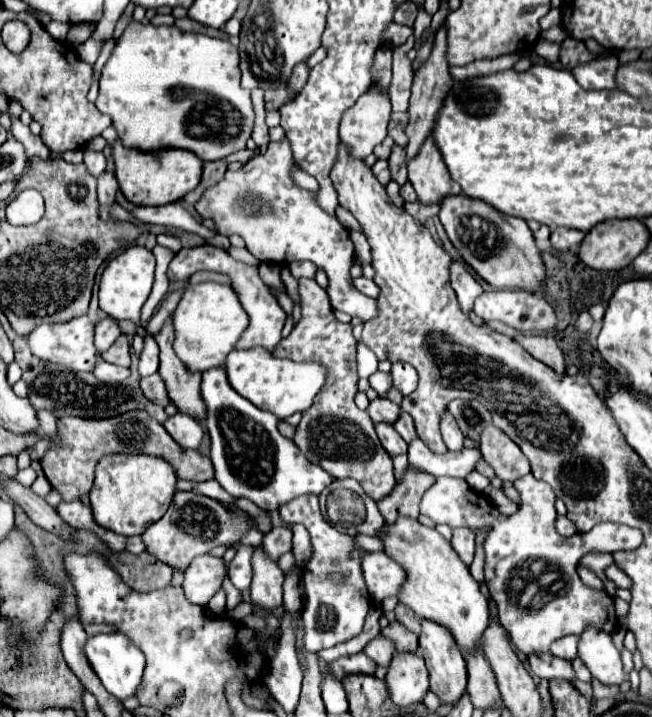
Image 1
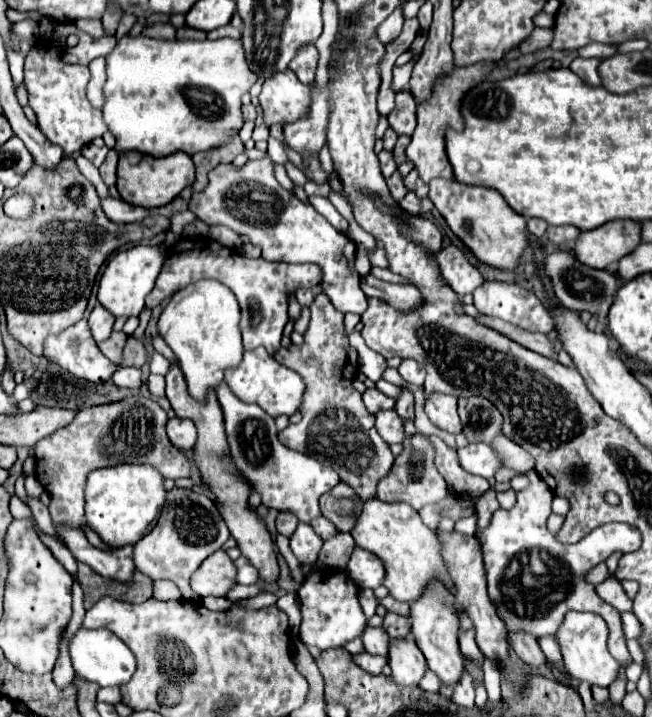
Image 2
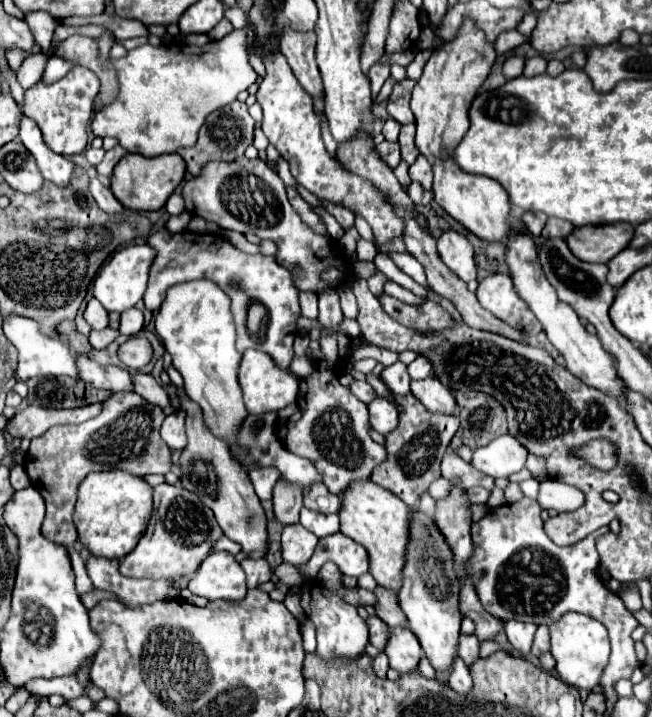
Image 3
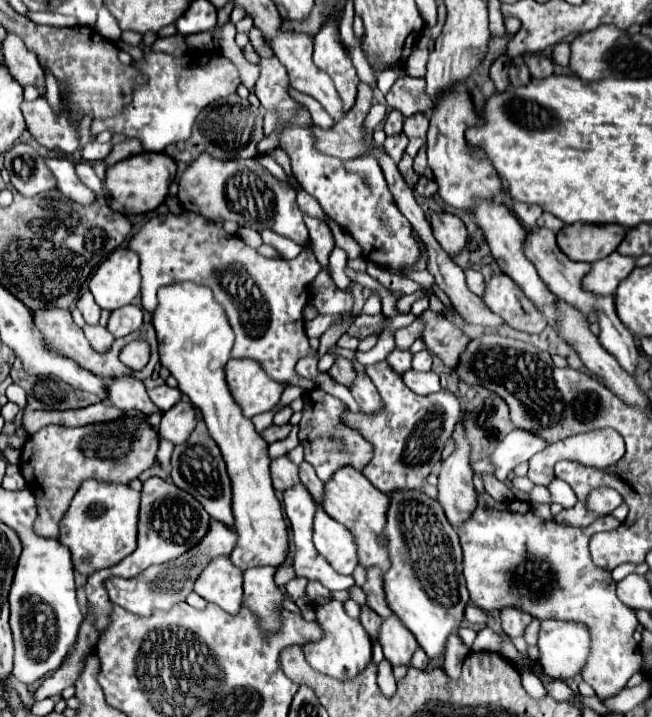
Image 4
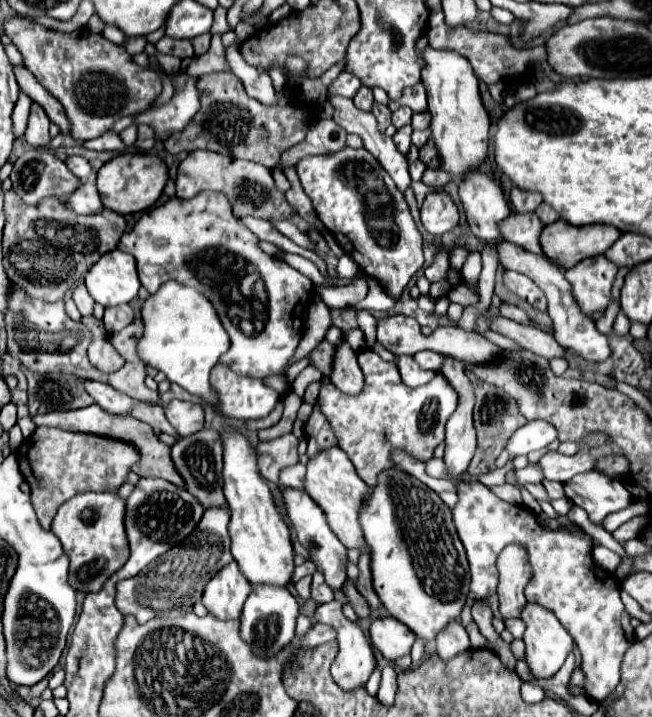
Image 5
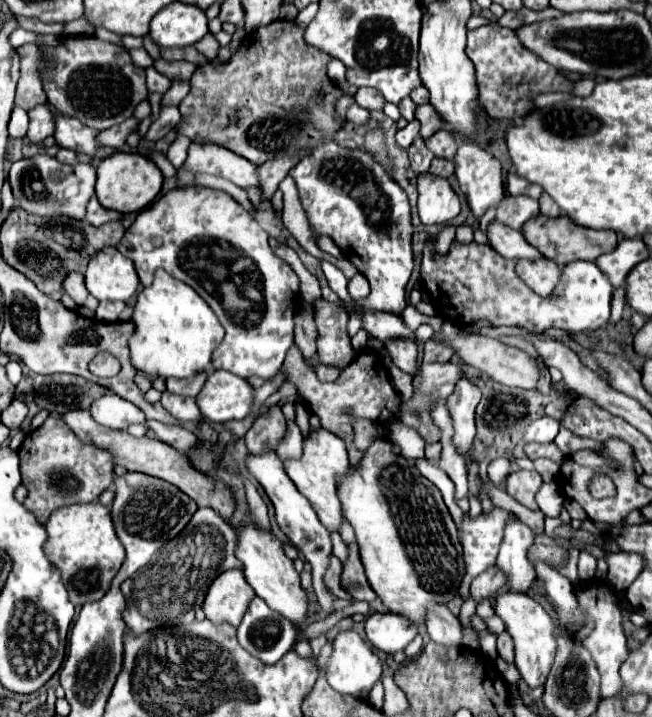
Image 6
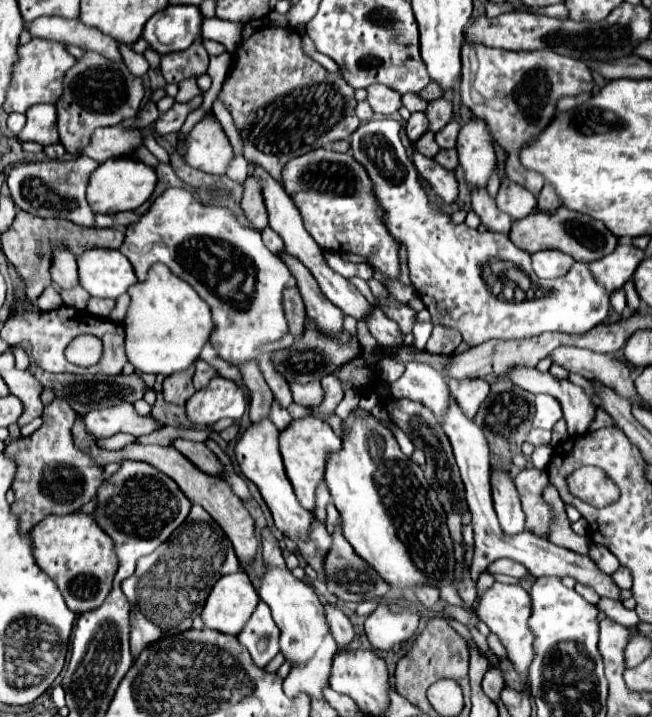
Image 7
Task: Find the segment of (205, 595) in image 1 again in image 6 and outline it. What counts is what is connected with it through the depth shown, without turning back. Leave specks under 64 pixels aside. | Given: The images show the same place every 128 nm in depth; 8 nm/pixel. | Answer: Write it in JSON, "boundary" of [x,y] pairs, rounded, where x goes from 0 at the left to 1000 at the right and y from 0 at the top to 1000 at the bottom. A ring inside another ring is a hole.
{"boundary":[[[350,795],[325,812],[310,848],[325,870],[350,868],[365,873],[387,834],[390,826],[371,795]]]}

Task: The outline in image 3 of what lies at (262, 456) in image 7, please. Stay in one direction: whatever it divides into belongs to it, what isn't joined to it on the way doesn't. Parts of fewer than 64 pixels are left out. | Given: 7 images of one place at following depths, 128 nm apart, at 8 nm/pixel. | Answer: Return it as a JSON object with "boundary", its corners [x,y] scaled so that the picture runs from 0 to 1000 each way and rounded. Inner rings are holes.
{"boundary":[[[515,742],[509,748],[497,748],[488,753],[488,762],[482,767],[482,778],[466,789],[466,801],[472,806],[485,806],[488,795],[497,784],[512,784],[525,801],[531,803],[552,803],[564,798],[564,773],[558,762],[543,756],[540,750],[528,748],[525,742]]]}

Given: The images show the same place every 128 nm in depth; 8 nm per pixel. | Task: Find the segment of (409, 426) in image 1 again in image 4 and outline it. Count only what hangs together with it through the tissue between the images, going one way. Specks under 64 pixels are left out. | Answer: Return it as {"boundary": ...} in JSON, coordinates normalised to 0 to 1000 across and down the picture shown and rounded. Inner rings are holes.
{"boundary":[[[604,485],[604,488],[595,494],[592,502],[601,508],[601,513],[604,513],[610,522],[617,522],[617,519],[623,519],[623,516],[629,513],[629,508],[632,508],[632,491],[629,491],[629,488]]]}

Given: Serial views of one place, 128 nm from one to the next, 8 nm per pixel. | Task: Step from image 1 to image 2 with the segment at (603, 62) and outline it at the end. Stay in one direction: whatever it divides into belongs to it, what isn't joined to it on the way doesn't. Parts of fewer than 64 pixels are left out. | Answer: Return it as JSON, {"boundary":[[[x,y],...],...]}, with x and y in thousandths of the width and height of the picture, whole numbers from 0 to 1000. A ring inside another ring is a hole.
{"boundary":[[[883,81],[877,89],[874,89],[874,98],[883,100],[896,114],[902,114],[905,120],[920,120],[920,106],[917,106],[917,89],[920,89],[920,81]]]}

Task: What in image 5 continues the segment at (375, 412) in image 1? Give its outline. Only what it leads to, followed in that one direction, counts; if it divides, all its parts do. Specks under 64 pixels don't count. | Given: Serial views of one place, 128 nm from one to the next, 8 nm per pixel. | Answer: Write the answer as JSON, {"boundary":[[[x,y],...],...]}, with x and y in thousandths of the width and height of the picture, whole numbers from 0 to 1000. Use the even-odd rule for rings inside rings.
{"boundary":[[[494,474],[472,497],[475,508],[485,510],[497,524],[506,524],[506,510],[509,510],[509,494],[512,494],[512,485],[506,477]]]}

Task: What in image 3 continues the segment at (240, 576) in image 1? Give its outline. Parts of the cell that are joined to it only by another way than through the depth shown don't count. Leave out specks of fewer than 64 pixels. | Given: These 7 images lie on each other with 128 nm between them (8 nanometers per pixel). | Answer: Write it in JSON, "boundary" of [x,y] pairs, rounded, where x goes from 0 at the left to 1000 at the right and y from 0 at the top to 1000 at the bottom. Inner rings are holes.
{"boundary":[[[399,778],[399,781],[374,781],[371,787],[371,795],[377,798],[377,812],[380,812],[380,820],[396,820],[399,815],[411,812],[417,806],[417,795],[414,795],[414,787],[408,784],[408,778]]]}

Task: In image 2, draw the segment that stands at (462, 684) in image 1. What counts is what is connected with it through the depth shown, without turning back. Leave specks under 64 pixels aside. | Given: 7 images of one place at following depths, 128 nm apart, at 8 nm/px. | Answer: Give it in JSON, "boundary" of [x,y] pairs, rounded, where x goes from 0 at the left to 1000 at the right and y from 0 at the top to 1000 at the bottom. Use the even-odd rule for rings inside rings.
{"boundary":[[[663,809],[650,828],[629,842],[629,868],[632,868],[632,884],[644,907],[650,907],[656,932],[672,940],[678,954],[696,957],[699,948],[706,948],[712,937],[712,915],[702,904],[702,881],[706,881],[706,862],[702,851],[696,848],[693,826],[675,812]]]}

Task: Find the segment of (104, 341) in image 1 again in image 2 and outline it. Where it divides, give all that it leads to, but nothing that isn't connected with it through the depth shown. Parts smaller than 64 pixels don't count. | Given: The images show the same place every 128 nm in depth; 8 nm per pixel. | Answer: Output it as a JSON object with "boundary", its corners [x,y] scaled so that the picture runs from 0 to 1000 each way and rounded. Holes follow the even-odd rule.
{"boundary":[[[147,424],[138,444],[135,444],[135,452],[138,452],[138,460],[141,460],[141,469],[147,477],[156,477],[169,469],[172,463],[172,452],[175,452],[175,441],[156,427],[156,424]]]}

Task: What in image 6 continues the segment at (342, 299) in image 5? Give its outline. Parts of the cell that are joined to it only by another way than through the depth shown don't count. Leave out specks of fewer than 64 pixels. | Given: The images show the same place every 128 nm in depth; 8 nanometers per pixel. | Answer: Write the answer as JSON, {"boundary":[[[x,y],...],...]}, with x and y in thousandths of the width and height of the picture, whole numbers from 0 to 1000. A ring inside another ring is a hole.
{"boundary":[[[546,382],[546,385],[537,391],[534,404],[537,404],[537,413],[540,413],[543,418],[555,418],[555,416],[561,416],[561,413],[567,410],[564,391],[558,391],[555,382]]]}

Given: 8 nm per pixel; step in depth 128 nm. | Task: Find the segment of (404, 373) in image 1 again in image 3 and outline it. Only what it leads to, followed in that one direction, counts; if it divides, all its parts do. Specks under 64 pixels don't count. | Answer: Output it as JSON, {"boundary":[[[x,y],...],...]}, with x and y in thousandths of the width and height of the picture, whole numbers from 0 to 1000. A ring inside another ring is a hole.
{"boundary":[[[641,497],[632,508],[626,508],[626,522],[629,522],[635,530],[656,527],[656,524],[663,522],[663,510],[660,510],[660,505],[656,505],[650,497]]]}

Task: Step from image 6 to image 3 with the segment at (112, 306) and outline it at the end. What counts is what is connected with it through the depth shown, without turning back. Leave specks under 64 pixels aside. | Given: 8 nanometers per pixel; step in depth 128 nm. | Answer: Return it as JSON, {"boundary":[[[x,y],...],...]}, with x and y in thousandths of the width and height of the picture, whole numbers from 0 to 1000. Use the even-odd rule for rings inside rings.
{"boundary":[[[199,430],[184,438],[184,457],[181,457],[184,466],[206,469],[209,463],[218,460],[218,455],[221,455],[221,441],[212,430]]]}

